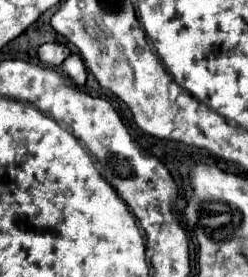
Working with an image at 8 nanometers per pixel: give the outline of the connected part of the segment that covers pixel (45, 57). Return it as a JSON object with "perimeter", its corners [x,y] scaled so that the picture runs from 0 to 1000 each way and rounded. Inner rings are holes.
{"perimeter":[[[185,155],[153,177],[161,220],[202,242],[242,242],[274,199],[282,199],[282,177],[258,162],[234,162],[234,155]]]}

